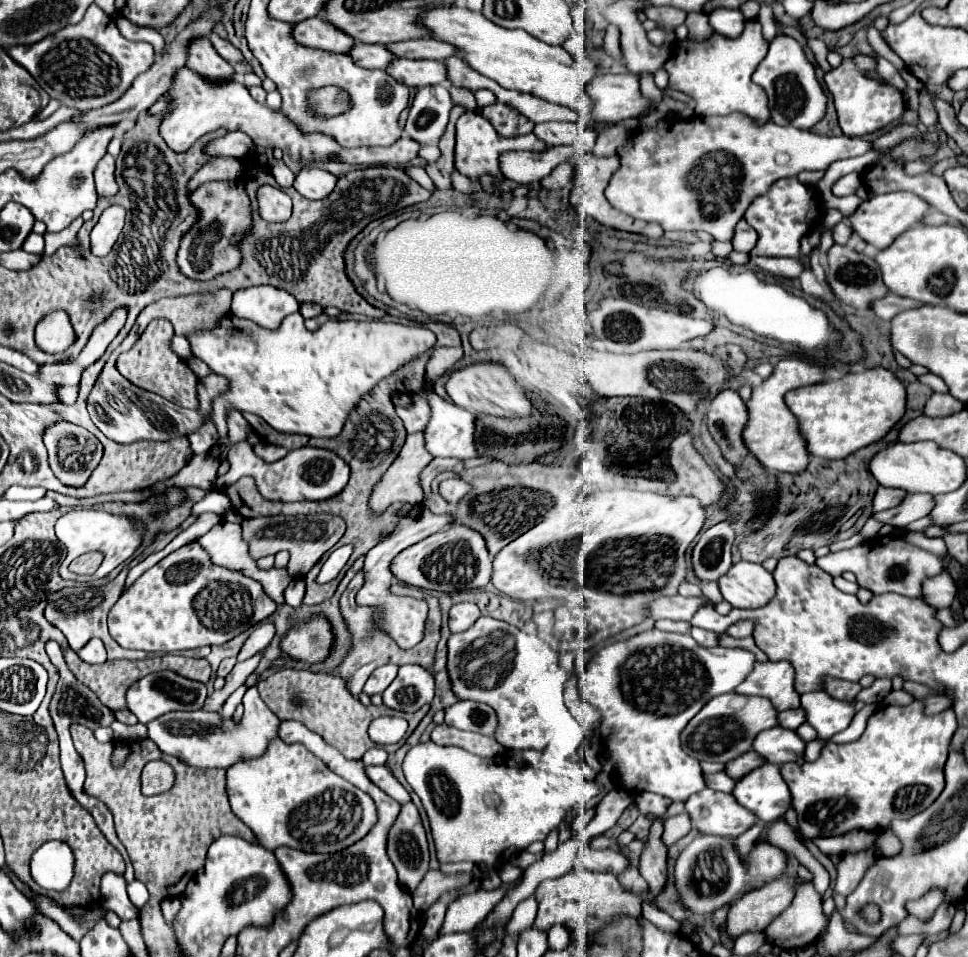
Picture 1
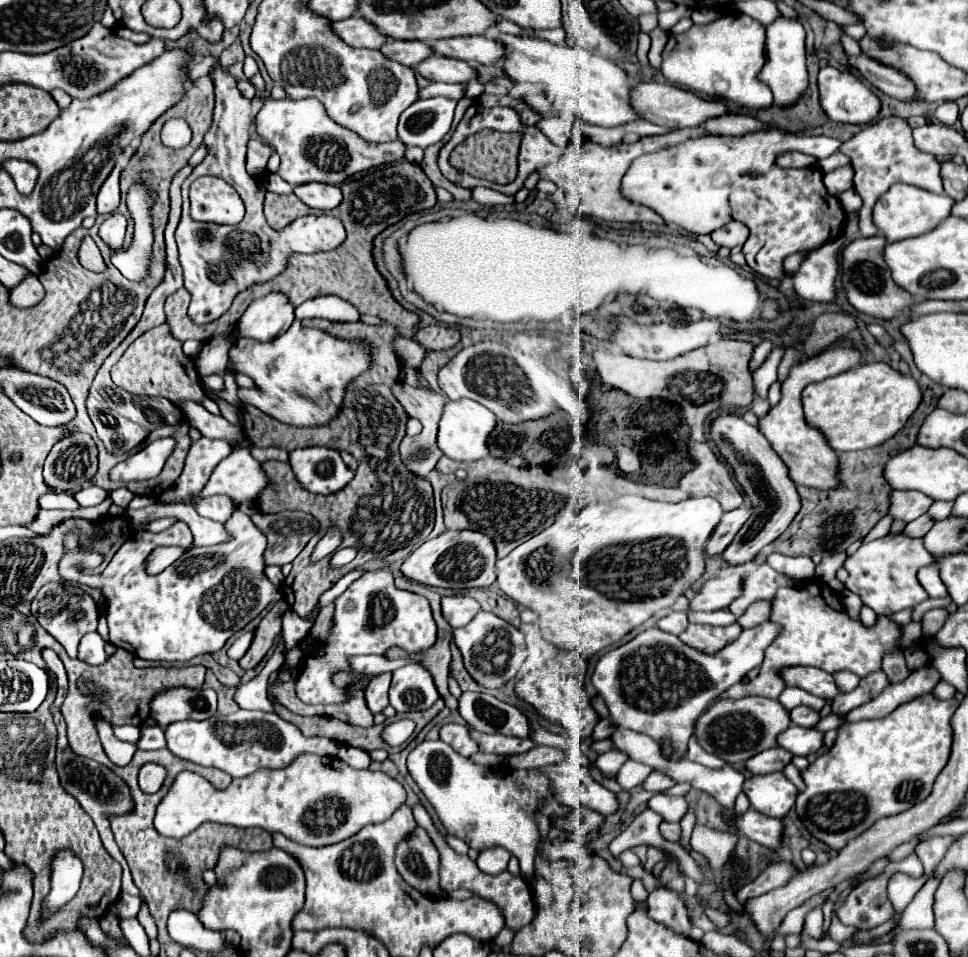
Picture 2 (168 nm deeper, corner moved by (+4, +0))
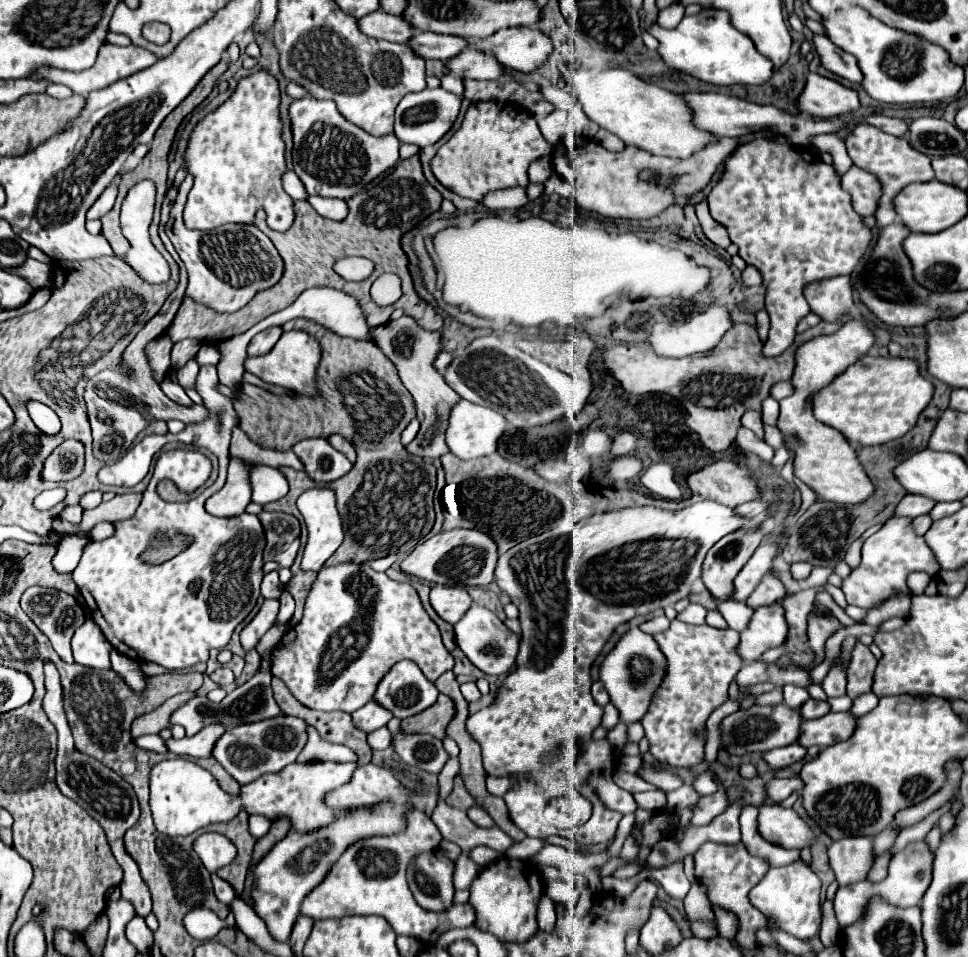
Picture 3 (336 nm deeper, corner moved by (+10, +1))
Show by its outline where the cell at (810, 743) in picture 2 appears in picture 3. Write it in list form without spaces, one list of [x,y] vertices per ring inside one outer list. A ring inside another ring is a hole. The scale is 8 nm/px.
[[[829,712],[817,720],[805,720],[801,724],[801,736],[797,744],[803,748],[809,746],[833,746],[841,740],[847,740],[853,734],[855,718],[849,712]]]

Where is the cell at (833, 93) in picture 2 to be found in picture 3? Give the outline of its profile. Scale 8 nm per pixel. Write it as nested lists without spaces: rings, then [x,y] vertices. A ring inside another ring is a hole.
[[[815,72],[809,74],[807,86],[799,100],[801,112],[819,118],[833,118],[855,112],[857,108],[859,108],[859,96],[855,90],[821,74]]]

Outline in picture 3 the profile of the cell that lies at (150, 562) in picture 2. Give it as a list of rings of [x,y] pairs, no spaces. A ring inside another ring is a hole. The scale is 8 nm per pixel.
[[[177,532],[173,536],[157,534],[157,536],[153,536],[151,544],[143,550],[141,560],[145,560],[147,564],[163,564],[163,562],[171,560],[173,556],[181,554],[191,544],[193,544],[193,536],[189,536],[185,532]]]

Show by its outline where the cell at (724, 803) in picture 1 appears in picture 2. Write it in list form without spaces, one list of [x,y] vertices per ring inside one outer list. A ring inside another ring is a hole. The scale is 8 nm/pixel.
[[[749,809],[745,815],[731,819],[737,827],[737,831],[767,849],[775,851],[783,843],[783,819],[775,817],[763,817],[761,813],[755,813],[755,809]]]

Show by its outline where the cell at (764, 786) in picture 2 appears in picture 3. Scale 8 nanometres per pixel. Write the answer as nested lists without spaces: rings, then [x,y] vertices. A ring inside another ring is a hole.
[[[771,778],[765,784],[765,798],[769,798],[775,804],[781,804],[785,798],[789,798],[797,790],[803,790],[801,778]]]

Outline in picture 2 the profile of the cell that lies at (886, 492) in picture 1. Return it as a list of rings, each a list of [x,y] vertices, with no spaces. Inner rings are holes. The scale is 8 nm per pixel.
[[[893,491],[889,515],[893,519],[901,519],[905,523],[921,517],[931,507],[933,499],[919,491]]]

